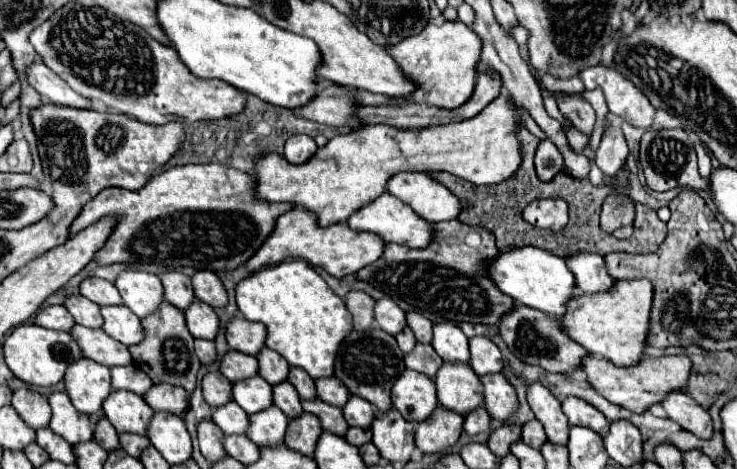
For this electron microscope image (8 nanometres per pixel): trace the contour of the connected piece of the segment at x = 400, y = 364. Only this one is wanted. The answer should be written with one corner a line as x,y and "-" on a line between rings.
374,327
366,333
350,331
348,337
342,341
336,361
334,361
334,375
348,387
352,395
358,395
366,401
370,401
378,413
386,413
390,403
390,389
398,381
400,373
404,373
404,353
396,345
396,339
382,329

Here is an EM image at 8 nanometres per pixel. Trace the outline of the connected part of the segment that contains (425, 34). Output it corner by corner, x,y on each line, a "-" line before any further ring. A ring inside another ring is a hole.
444,21
442,25
428,23
420,35
412,35
400,45
386,47
392,53
394,61
412,77
420,81
420,89
408,101
428,103
438,107
460,107
464,105
476,87
476,65
482,53
482,39
462,21

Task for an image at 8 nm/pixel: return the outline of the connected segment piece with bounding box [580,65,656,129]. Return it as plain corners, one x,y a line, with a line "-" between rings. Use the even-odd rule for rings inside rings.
594,65
580,71
580,79
584,81
586,91
596,87
602,89
610,113
622,117
632,127
648,129
654,123
656,109
650,105
646,95
616,69

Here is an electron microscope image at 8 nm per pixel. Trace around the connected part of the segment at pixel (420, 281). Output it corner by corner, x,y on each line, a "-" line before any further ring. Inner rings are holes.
452,219
434,225
434,239
426,249
386,243
384,255
376,263
364,267
358,279
374,285
392,299
402,299
418,311
428,311
448,321
498,325
508,309
516,305
512,297
496,289
492,277
484,271
484,263
498,255
500,251
494,245
492,233

